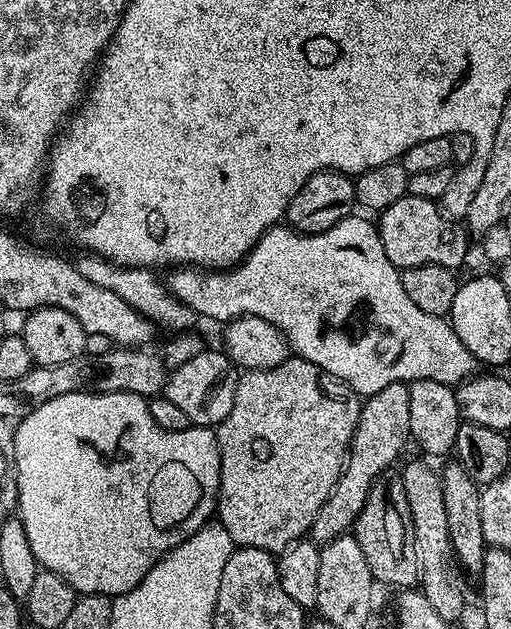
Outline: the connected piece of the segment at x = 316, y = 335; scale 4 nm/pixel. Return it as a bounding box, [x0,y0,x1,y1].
[169,213,477,397]

